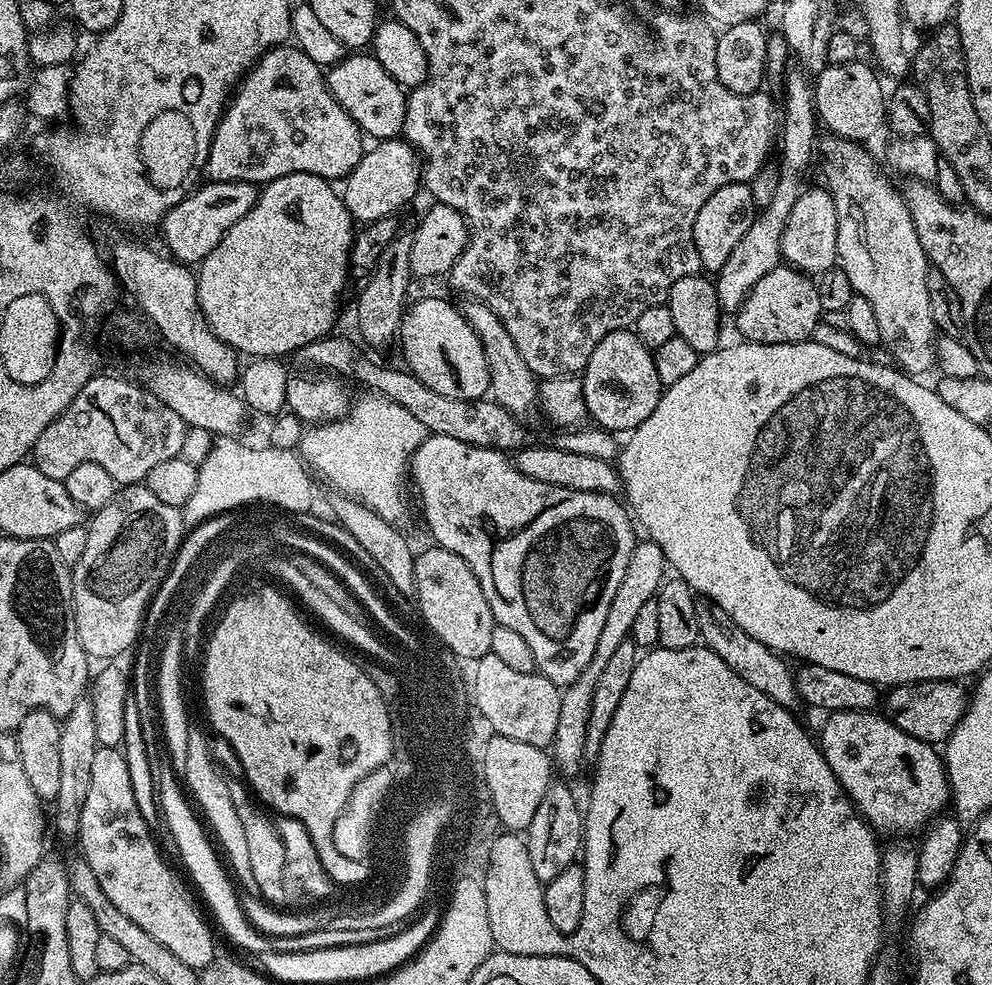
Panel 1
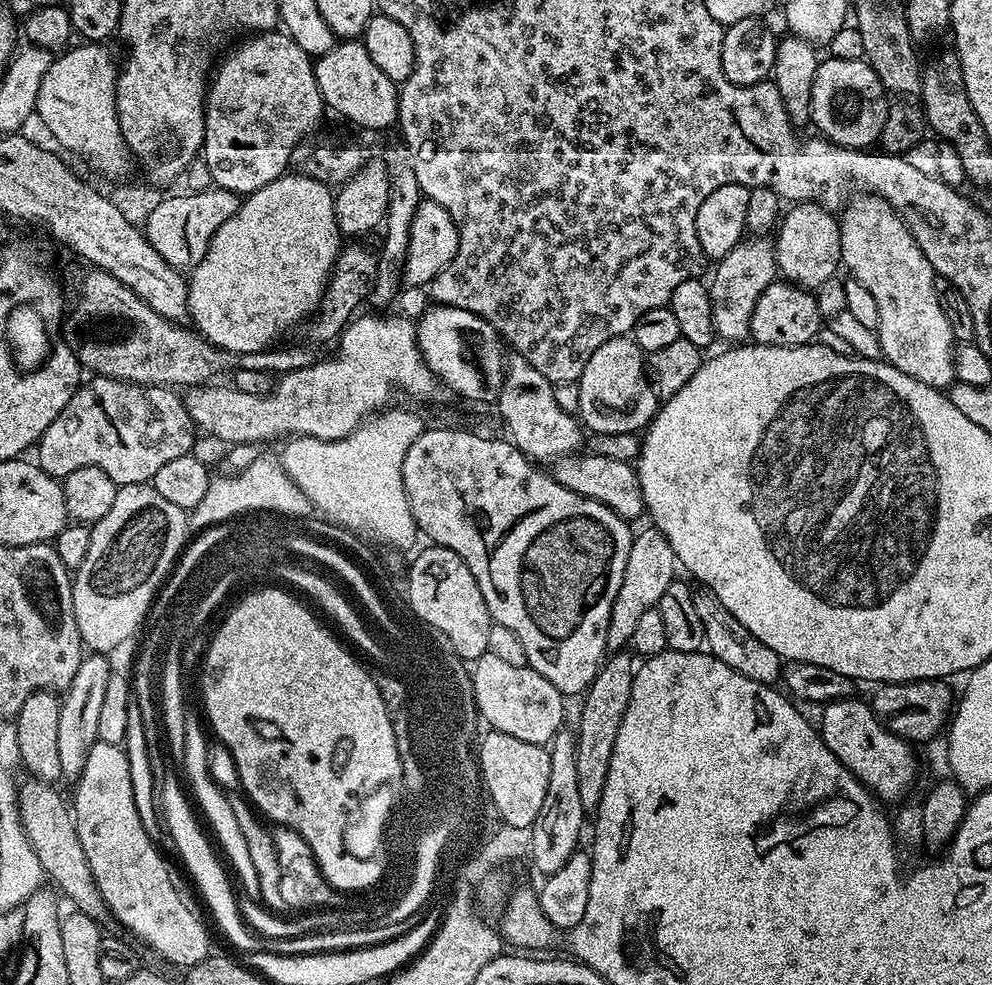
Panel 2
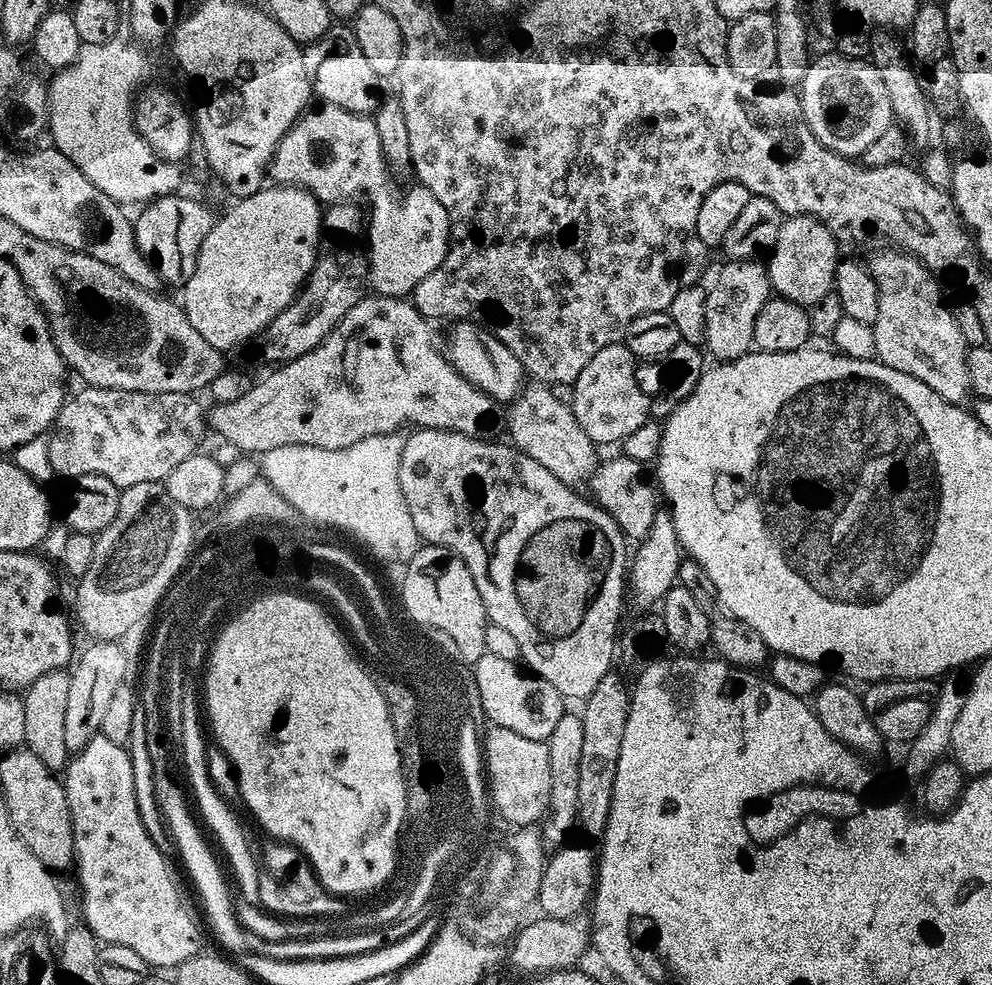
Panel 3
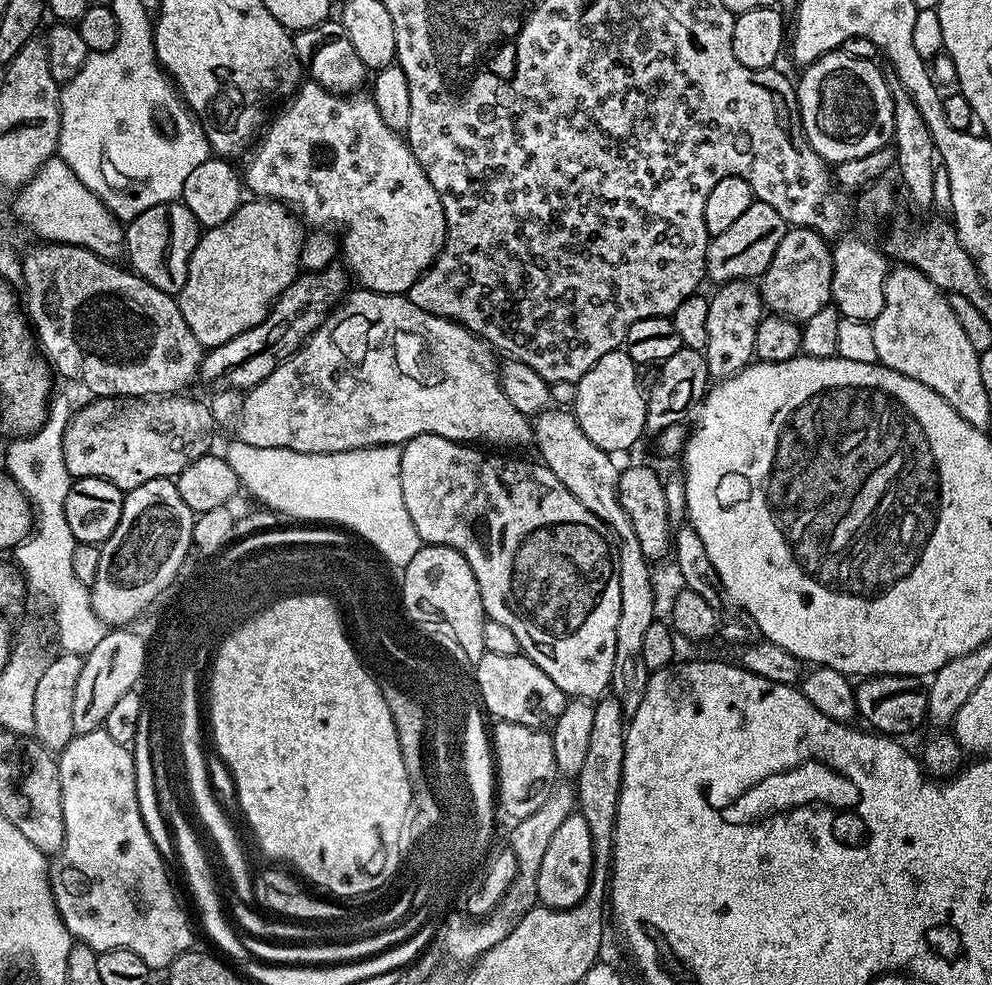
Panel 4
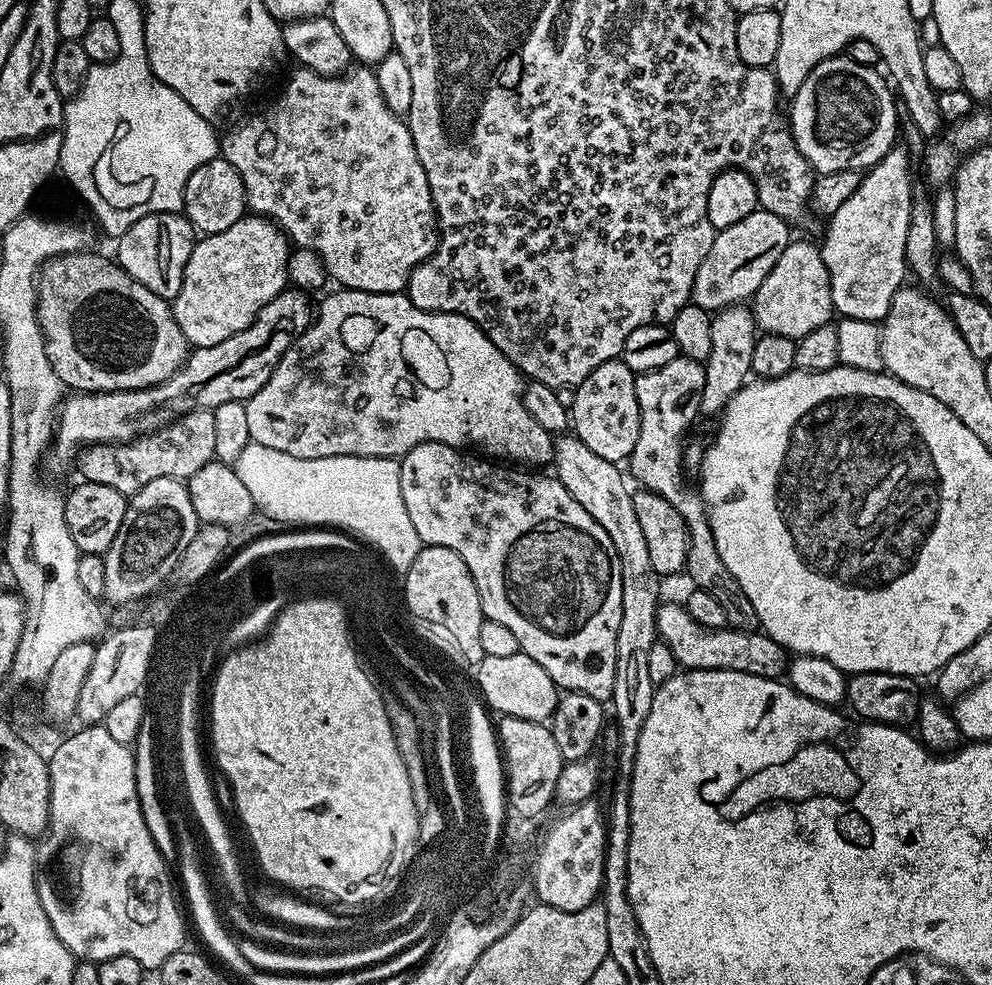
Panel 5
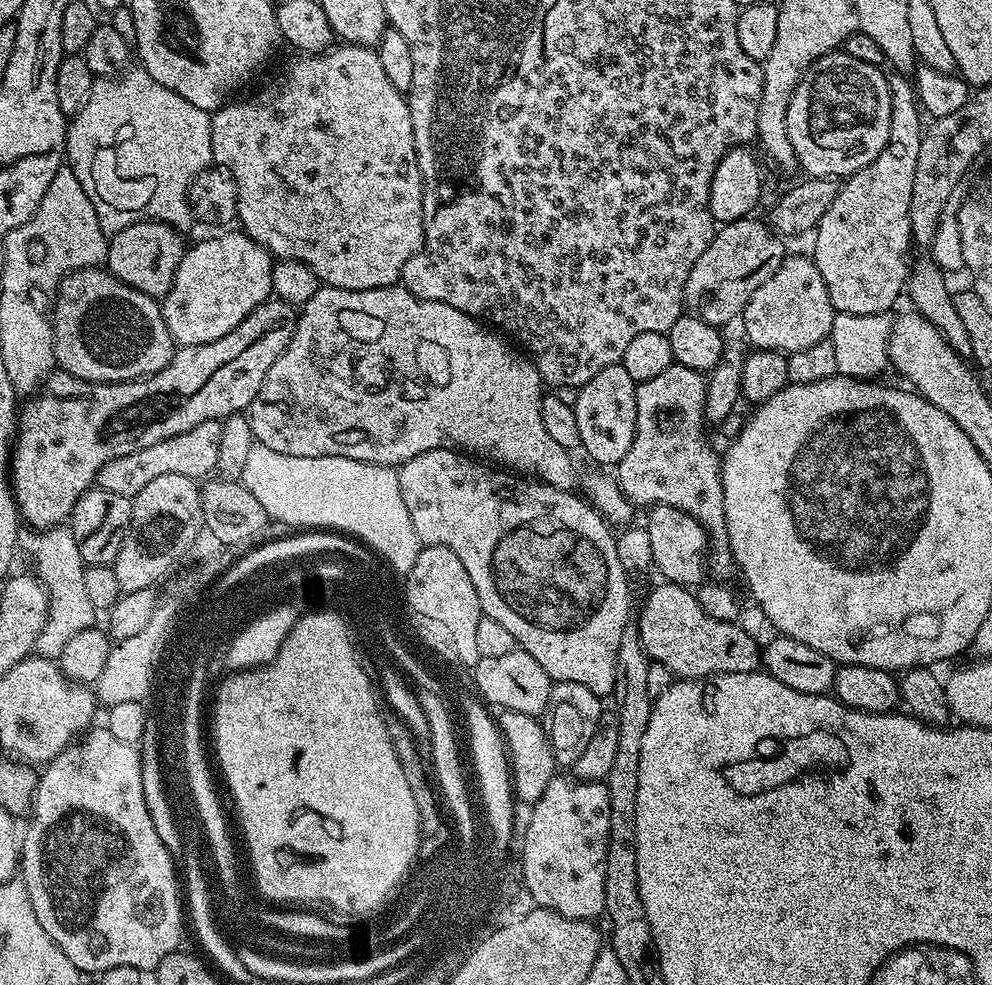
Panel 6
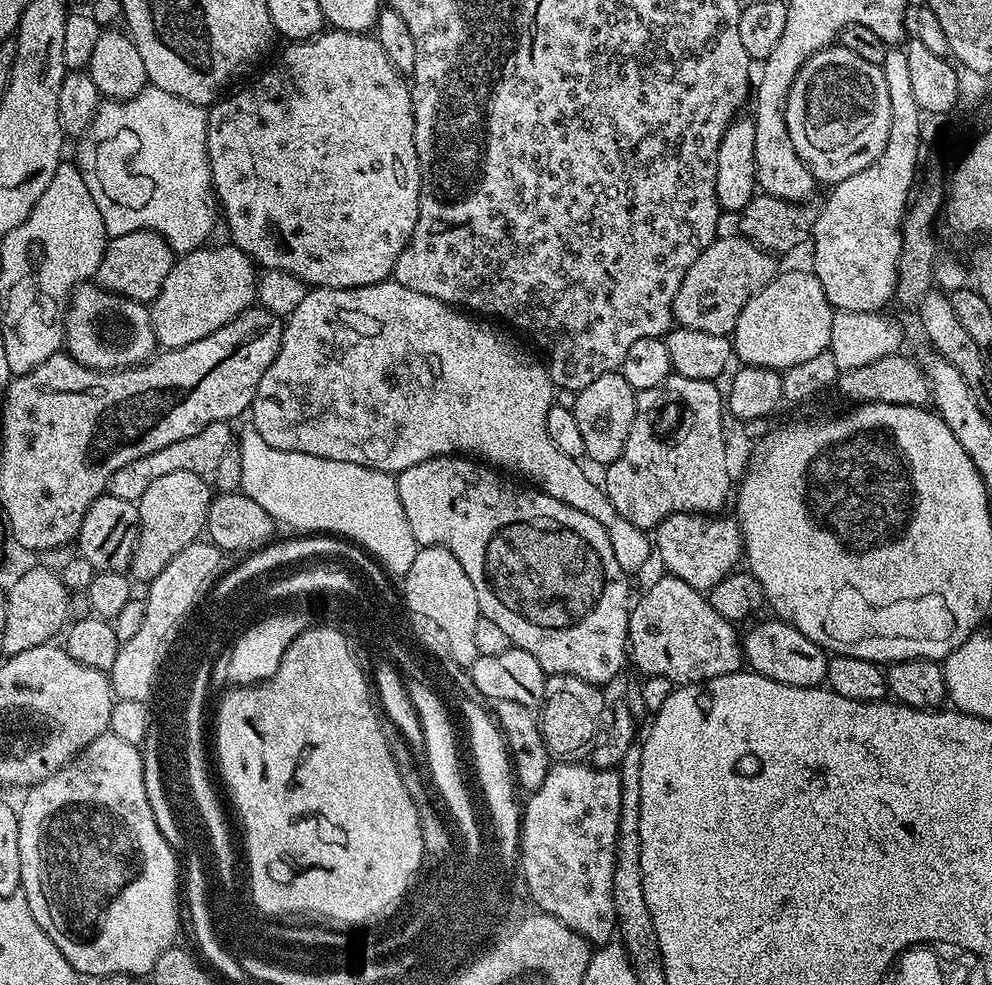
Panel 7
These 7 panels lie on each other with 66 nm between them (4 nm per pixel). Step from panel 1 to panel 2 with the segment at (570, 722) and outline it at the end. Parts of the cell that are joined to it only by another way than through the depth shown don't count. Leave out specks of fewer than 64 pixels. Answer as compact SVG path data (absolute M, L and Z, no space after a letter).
M654 526L647 527L641 532L637 531L632 537L626 570L622 574L622 586L618 586L618 594L610 610L610 626L606 630L609 653L617 653L631 645L634 629L637 628L642 614L659 605L662 594L666 594L666 586L670 586L678 576L678 561L670 542Z

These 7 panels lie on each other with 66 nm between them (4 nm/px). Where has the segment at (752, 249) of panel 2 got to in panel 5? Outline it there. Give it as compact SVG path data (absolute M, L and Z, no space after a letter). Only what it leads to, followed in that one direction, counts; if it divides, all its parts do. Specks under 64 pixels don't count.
M732 305L712 316L710 358L705 361L706 381L700 395L699 413L704 417L719 415L730 398L743 388L751 375L754 346L758 339L756 321L745 305Z

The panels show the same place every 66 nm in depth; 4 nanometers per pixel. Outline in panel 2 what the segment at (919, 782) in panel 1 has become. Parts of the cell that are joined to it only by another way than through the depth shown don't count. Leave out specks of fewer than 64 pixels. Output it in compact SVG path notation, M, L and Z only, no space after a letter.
M857 698L831 700L823 705L824 712L818 719L818 731L826 746L868 787L869 792L881 801L900 800L912 788L916 780L916 756L913 745L896 736L884 724L878 722L871 707Z

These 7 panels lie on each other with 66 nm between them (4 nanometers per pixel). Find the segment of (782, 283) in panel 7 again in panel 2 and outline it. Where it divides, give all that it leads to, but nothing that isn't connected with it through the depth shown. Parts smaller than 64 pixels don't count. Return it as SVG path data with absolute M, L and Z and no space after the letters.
M792 204L783 213L778 227L774 232L774 243L776 250L776 266L779 275L787 283L796 284L799 288L814 290L826 282L826 278L837 275L840 263L840 226L837 217L831 212L827 212L822 206L817 204Z

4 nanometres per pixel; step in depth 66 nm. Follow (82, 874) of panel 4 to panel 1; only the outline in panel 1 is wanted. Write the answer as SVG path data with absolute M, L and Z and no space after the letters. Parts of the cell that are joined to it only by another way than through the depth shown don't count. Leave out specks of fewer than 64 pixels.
M97 747L90 773L90 790L86 806L82 806L78 841L82 858L94 870L94 878L102 882L106 898L126 914L146 934L158 938L166 950L182 958L186 966L205 968L217 959L216 944L206 921L184 893L180 880L168 869L152 841L153 829L142 818L138 802L134 802L134 786L130 782L130 766L120 748Z

